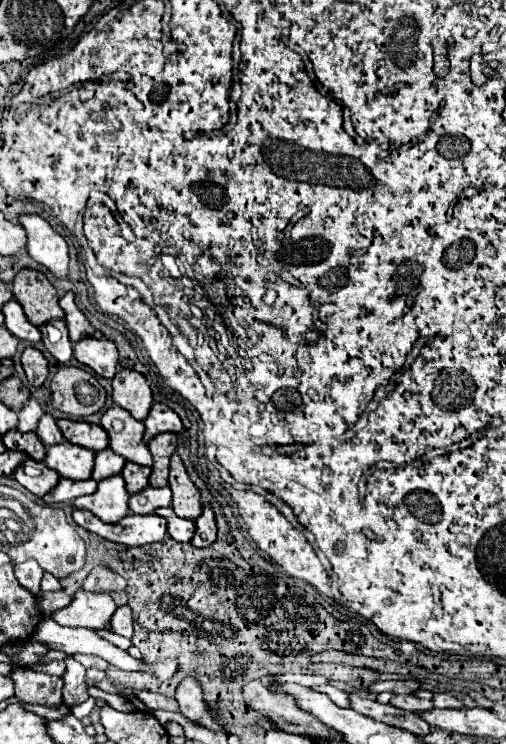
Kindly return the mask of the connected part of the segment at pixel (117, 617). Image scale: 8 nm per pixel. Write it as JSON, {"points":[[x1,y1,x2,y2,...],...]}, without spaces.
{"points":[[122,605,116,609,116,613,112,615,112,631,116,631,122,637,132,637,132,615,128,605]]}

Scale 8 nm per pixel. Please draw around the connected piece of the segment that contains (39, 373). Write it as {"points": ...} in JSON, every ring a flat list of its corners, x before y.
{"points":[[26,347,24,349,22,367,24,367,24,373,28,377,28,383,34,385,34,387,40,387,46,381,46,377,48,377,48,361,34,347]]}

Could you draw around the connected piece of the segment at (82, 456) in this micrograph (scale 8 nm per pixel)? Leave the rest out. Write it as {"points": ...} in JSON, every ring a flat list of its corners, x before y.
{"points":[[68,441,60,445,52,445,46,453,44,463,58,471,60,477,66,479,88,479,92,477,92,465,94,465,94,455,90,449,76,447]]}

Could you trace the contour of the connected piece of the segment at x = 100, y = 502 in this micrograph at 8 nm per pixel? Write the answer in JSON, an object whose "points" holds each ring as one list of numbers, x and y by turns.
{"points":[[112,475,98,483,98,491,94,495,78,497,74,507,86,509,94,513,104,523,118,523,124,515,128,515,128,491,122,475]]}

